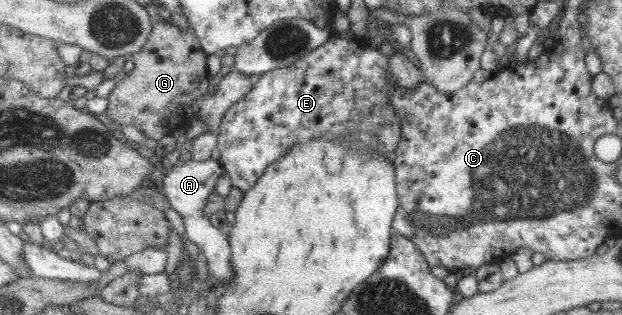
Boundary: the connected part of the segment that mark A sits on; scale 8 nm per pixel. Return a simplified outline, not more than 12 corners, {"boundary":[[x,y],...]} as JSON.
{"boundary":[[215,159],[165,169],[163,193],[224,287],[234,278],[229,236],[206,215],[226,174]]}

